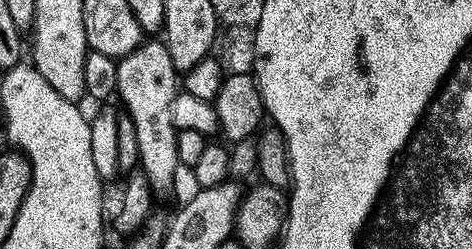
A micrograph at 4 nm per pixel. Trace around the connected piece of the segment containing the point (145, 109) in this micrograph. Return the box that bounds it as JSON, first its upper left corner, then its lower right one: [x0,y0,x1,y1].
[115,39,181,194]

